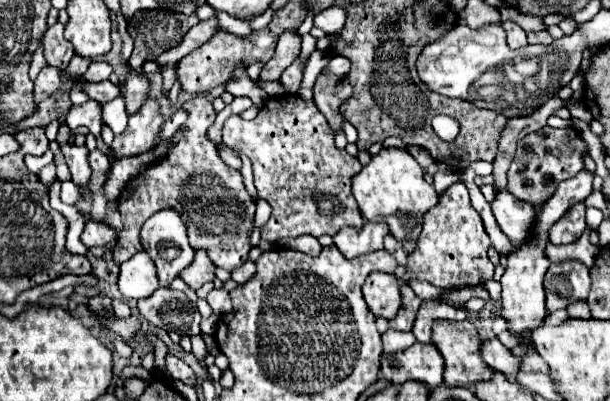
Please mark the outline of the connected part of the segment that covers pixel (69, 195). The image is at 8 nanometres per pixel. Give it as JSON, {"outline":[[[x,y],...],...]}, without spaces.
{"outline":[[[62,182],[62,192],[60,192],[60,200],[64,204],[76,204],[80,196],[80,188],[74,182]]]}

